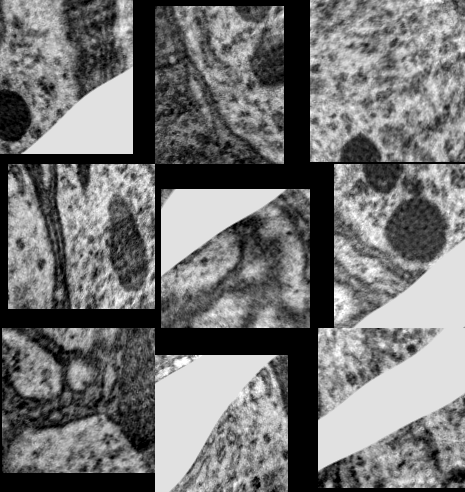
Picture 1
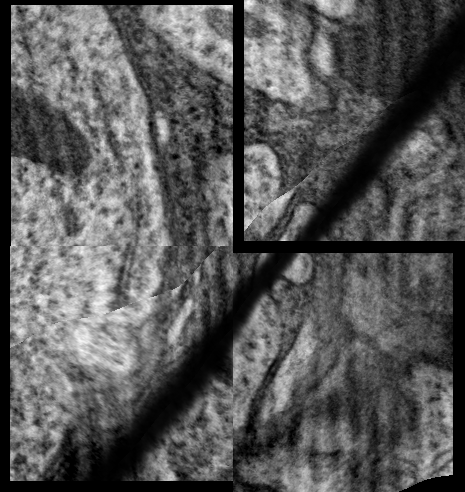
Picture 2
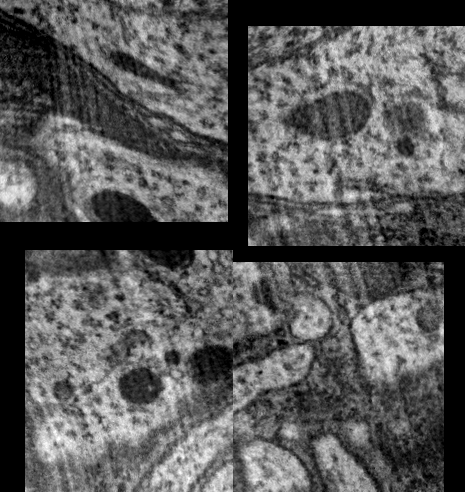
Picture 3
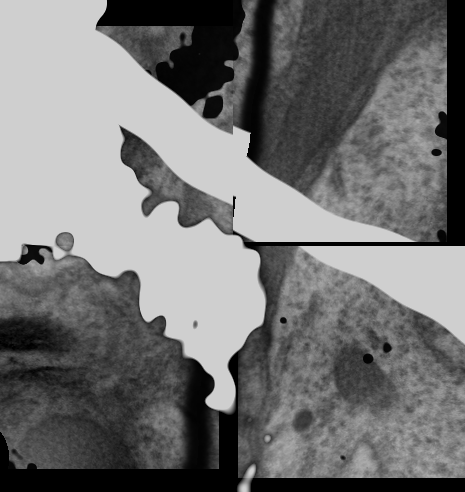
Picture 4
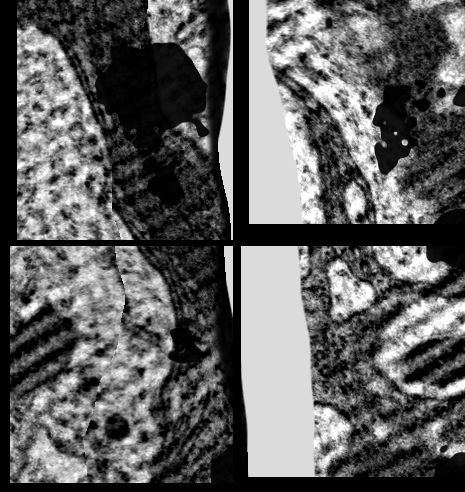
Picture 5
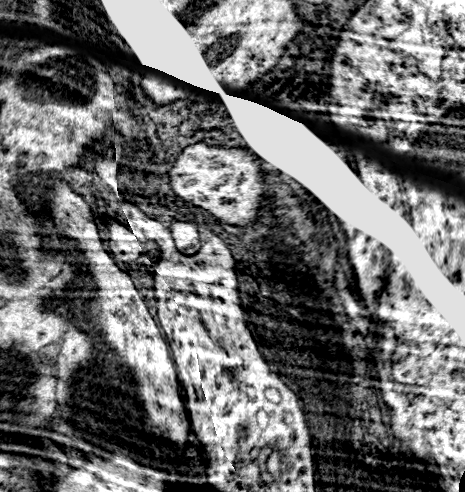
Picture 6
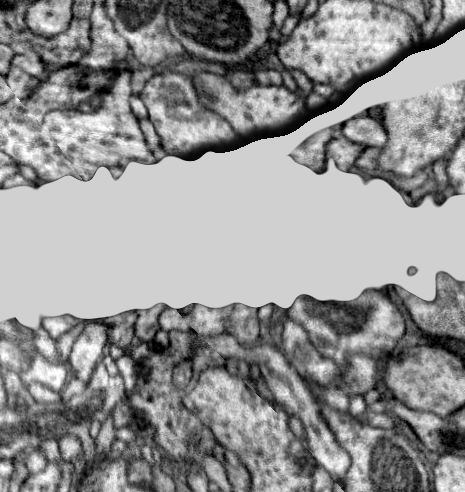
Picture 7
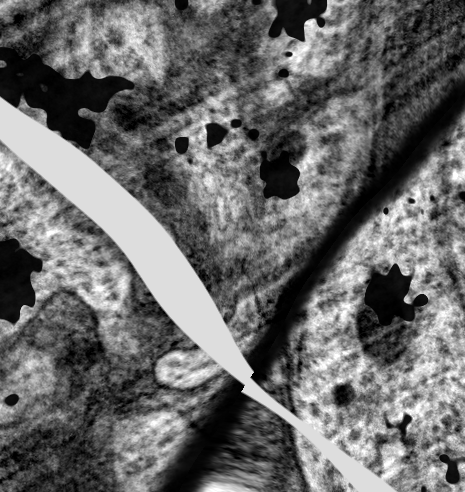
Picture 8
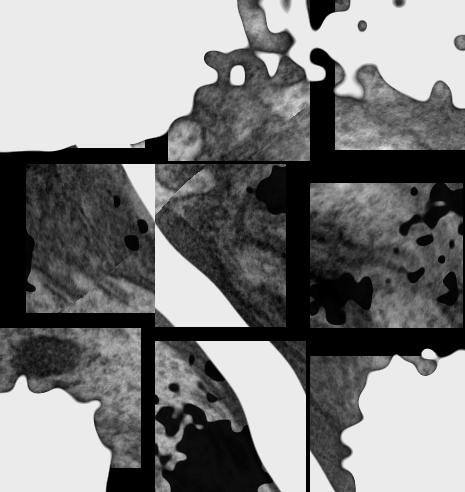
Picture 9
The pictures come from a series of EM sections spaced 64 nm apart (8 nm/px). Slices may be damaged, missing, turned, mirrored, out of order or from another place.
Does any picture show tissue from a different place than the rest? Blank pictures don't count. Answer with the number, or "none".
7

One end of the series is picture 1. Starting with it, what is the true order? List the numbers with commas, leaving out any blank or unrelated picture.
1, 3, 8, 9, 4, 5, 6, 2

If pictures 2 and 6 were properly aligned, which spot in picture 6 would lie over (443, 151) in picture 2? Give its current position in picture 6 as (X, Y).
(0, 143)

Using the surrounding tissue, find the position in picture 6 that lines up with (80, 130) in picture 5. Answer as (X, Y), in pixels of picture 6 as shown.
(393, 359)

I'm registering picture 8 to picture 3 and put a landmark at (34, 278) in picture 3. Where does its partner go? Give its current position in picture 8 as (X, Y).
(239, 48)

